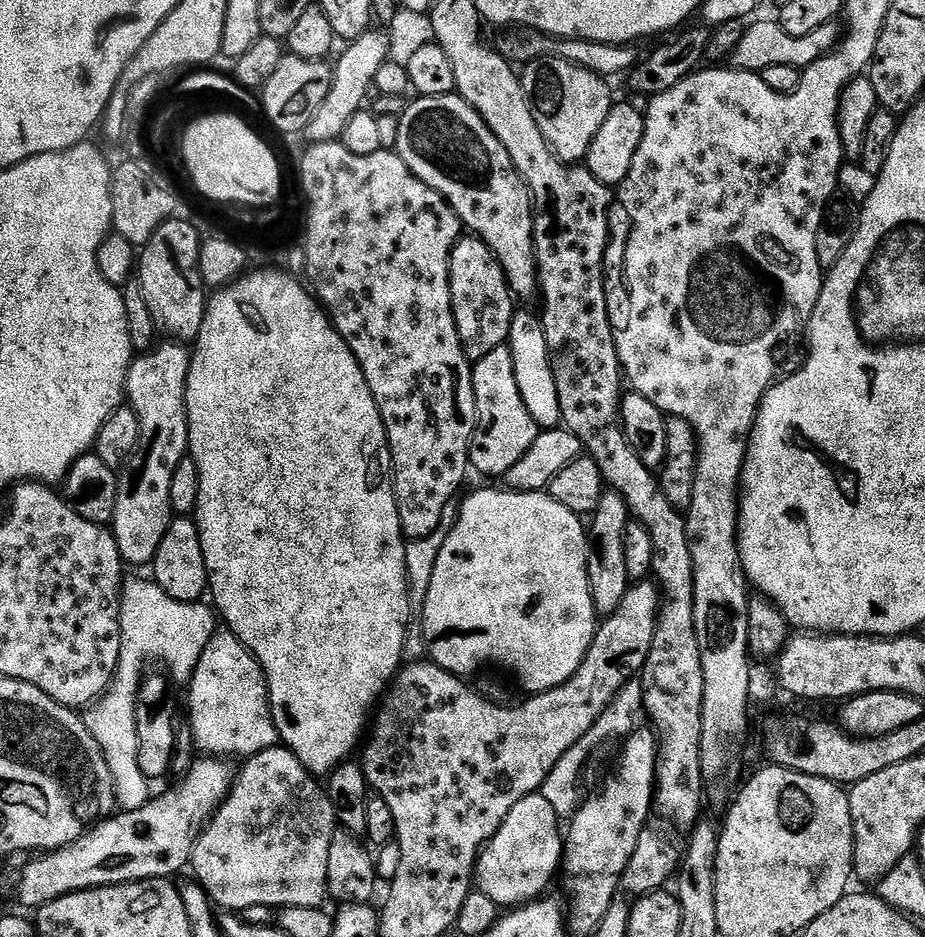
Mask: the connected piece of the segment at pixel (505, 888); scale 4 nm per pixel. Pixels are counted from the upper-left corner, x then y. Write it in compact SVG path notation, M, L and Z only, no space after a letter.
M537 794L522 798L522 802L518 802L518 806L514 806L514 810L510 810L510 814L506 814L498 834L494 834L492 841L480 851L480 857L476 860L475 887L482 894L486 894L486 898L494 898L496 904L508 910L541 899L547 893L544 891L547 890L548 883L561 871L564 842L561 817L557 816L554 806L550 806L550 802L546 802L544 795Z

